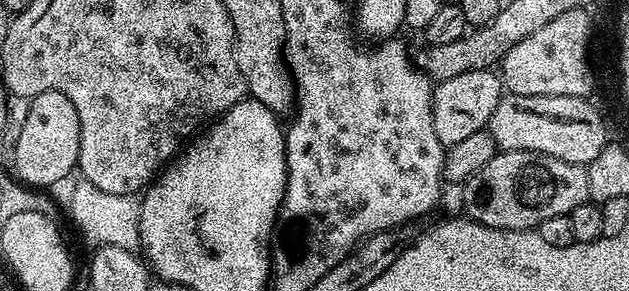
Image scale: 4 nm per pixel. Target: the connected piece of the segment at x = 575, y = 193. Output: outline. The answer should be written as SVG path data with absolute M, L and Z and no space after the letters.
M500 150L462 183L462 190L463 213L472 221L495 230L539 228L542 220L568 214L578 204L589 201L585 167L525 150Z

